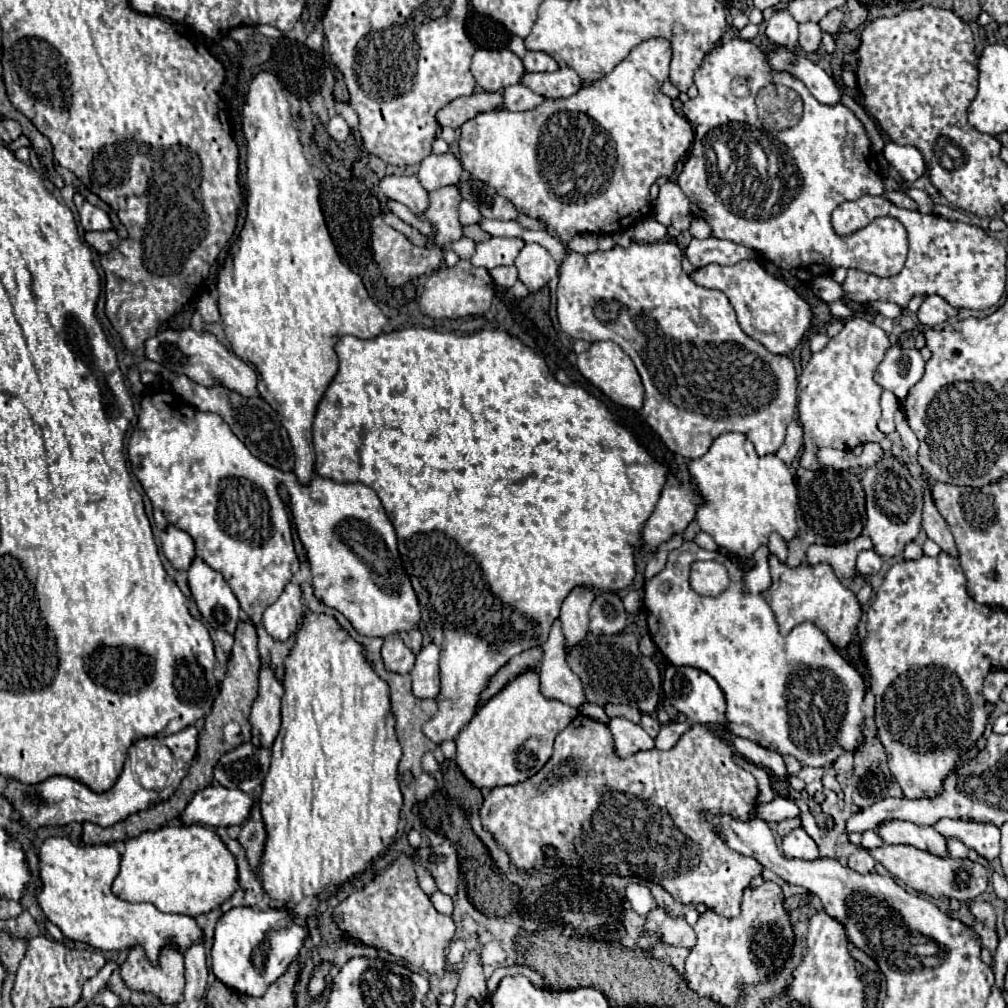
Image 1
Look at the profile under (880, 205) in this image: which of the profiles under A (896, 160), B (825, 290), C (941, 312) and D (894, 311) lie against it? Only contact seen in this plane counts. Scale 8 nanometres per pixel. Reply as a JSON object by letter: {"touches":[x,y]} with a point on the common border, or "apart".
{"A":"apart","B":{"touches":[843,291]},"C":{"touches":[943,299]},"D":{"touches":[887,301]}}

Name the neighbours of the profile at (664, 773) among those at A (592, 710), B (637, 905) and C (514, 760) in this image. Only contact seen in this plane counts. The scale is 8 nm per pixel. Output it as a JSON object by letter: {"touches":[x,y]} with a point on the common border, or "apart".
{"A":{"touches":[593,718]},"B":{"touches":[639,879]},"C":{"touches":[543,764]}}

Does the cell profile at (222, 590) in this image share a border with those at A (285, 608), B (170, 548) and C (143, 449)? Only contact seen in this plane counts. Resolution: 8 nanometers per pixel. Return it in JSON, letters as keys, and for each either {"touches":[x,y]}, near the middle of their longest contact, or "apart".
{"A":"apart","B":{"touches":[191,563]},"C":{"touches":[225,581]}}

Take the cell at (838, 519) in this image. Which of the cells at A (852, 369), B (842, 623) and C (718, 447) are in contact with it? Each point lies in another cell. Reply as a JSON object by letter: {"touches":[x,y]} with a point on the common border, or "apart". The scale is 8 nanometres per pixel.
{"A":{"touches":[809,469]},"B":{"touches":[793,566]},"C":{"touches":[797,506]}}

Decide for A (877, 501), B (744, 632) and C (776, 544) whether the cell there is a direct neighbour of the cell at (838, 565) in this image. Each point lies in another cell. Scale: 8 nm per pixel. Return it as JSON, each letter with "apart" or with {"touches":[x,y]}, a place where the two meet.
{"A":{"touches":[870,538]},"B":"apart","C":"apart"}

